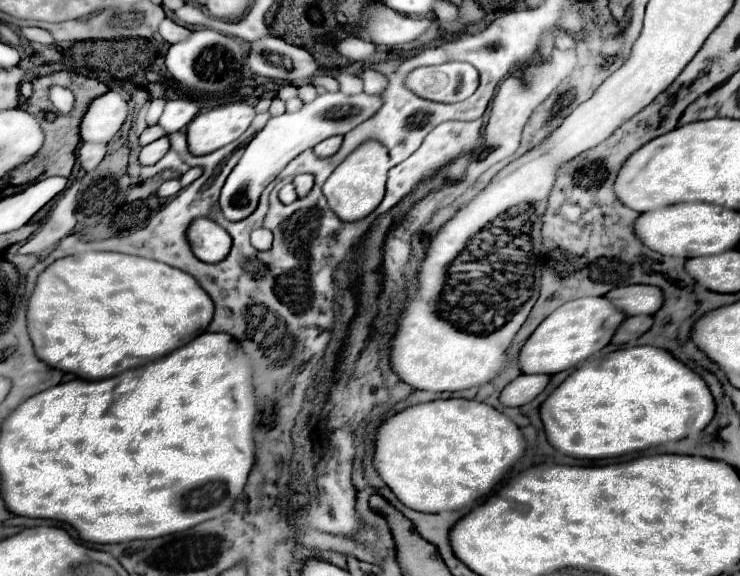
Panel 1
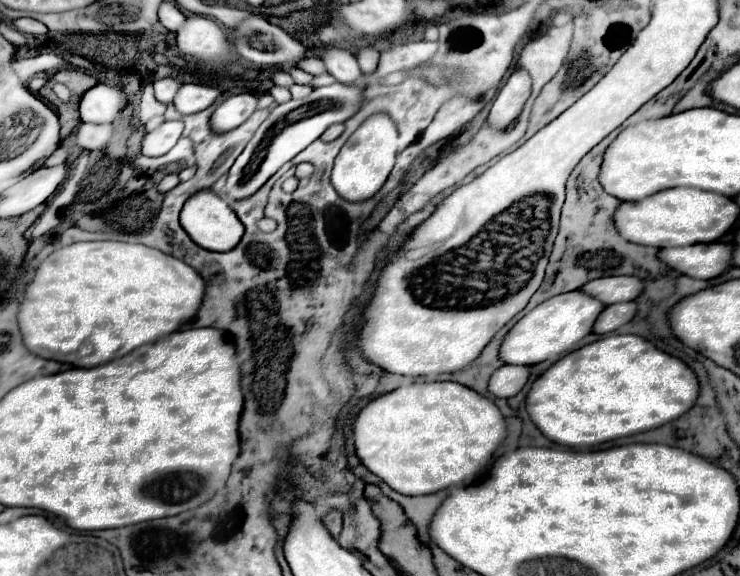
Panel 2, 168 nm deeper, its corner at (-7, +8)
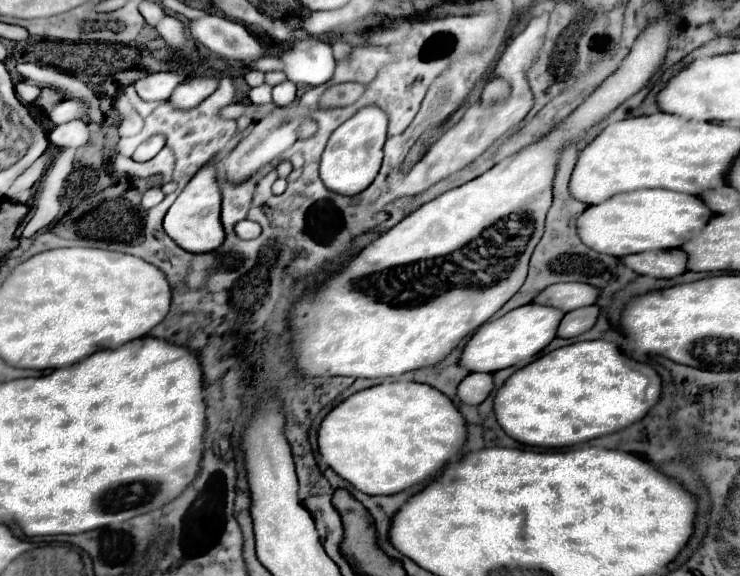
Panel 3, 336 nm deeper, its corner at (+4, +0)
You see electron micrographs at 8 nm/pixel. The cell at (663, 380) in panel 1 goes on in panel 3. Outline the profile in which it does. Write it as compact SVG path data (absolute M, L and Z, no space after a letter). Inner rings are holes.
M576 342L514 372L498 390L494 412L508 436L538 448L570 448L640 422L660 400L658 372L628 358L614 342Z

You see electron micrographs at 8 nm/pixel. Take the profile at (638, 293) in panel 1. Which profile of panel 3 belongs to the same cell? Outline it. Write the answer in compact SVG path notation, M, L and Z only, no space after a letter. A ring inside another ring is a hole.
M566 282L566 284L552 284L548 286L540 296L534 298L536 304L544 306L556 306L564 308L566 312L592 306L600 298L600 288L590 286L590 284L576 284L576 282Z

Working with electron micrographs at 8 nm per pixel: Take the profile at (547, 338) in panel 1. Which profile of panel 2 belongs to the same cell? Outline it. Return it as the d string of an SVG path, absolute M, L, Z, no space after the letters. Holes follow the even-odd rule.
M579 290L557 294L539 306L535 306L531 312L527 312L519 322L513 324L513 328L505 334L501 346L499 346L499 360L505 364L523 364L531 366L549 358L565 356L567 352L579 348L579 340L585 338L591 332L591 326L605 304L599 300L593 300L589 294L583 294Z

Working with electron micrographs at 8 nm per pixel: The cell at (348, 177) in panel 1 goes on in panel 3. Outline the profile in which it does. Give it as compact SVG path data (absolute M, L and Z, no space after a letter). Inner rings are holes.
M376 106L362 108L342 126L338 126L334 130L334 136L328 140L328 146L320 162L320 178L324 186L328 186L332 192L342 196L356 196L362 190L366 190L378 176L380 164L382 164L382 146L386 142L386 126L388 126L388 118Z

